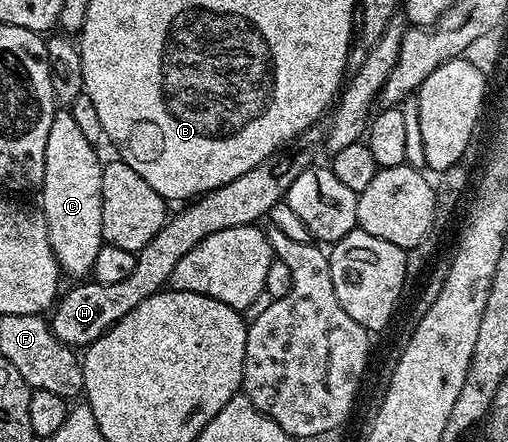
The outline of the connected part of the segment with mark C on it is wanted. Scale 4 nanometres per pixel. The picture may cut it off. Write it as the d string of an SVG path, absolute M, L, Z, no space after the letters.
M57 109L48 130L40 210L46 218L49 242L52 244L59 269L65 275L67 273L76 276L75 278L84 278L91 273L96 255L104 245L102 240L104 164L96 150L97 147L86 140L84 132L77 127L69 109Z

